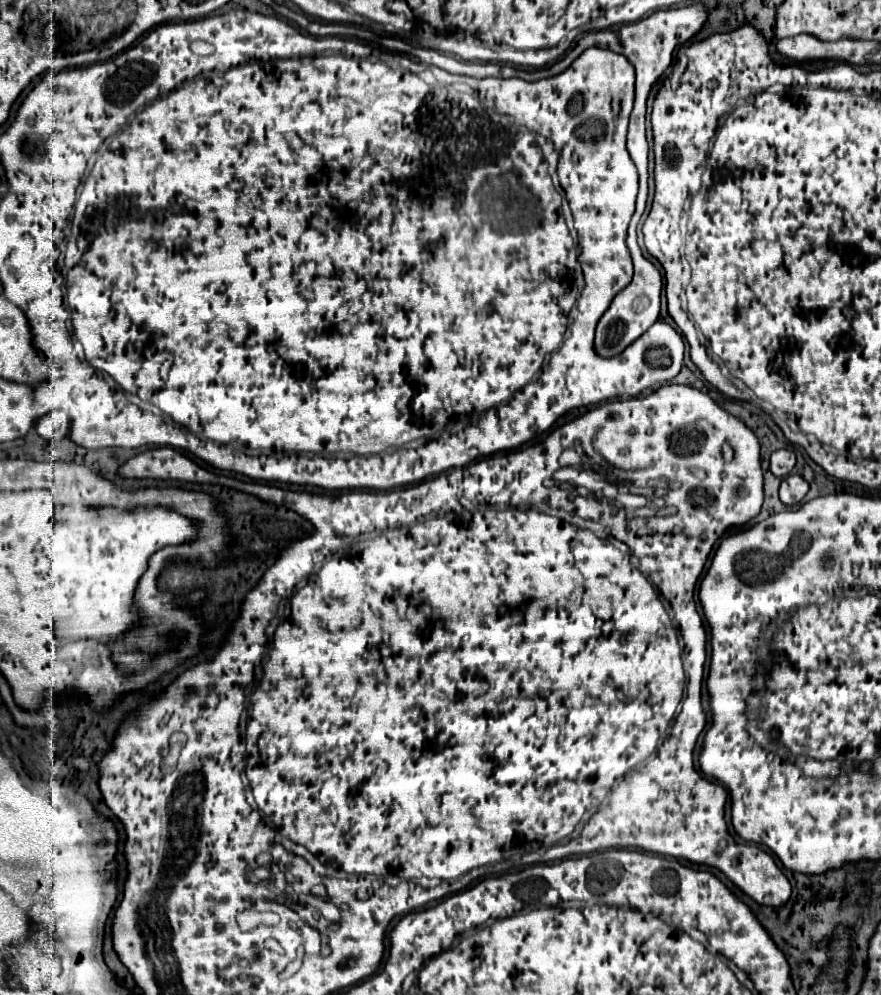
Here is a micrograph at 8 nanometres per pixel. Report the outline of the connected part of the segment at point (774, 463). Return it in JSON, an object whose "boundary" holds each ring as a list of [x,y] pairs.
{"boundary":[[[784,448],[784,450],[776,450],[772,456],[770,456],[770,472],[778,478],[786,478],[792,468],[796,464],[796,456],[792,450]]]}

